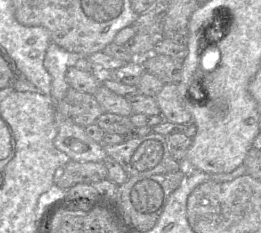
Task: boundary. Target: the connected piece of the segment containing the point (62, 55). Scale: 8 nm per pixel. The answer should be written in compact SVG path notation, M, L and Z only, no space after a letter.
M52 42L49 44L43 64L51 76L51 95L55 104L65 96L70 87L66 81L68 69L80 58L80 53L69 52Z

